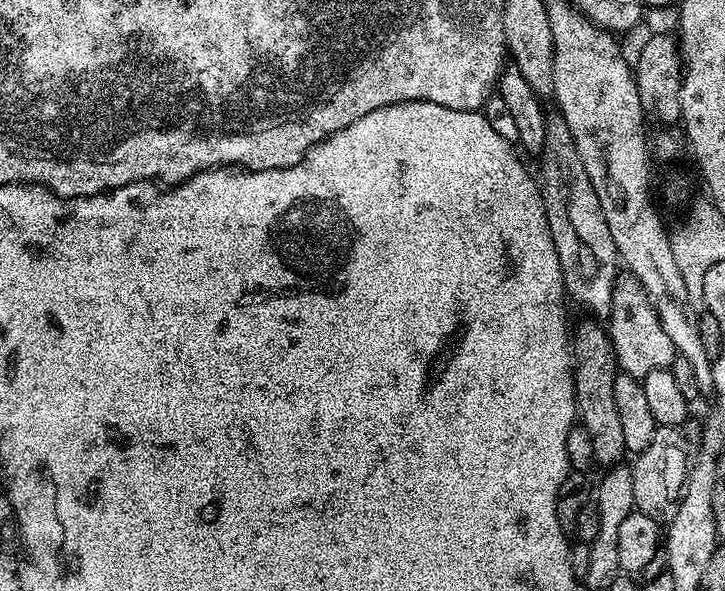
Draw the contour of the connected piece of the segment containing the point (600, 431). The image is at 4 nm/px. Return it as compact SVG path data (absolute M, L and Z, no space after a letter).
M603 327L584 328L577 336L575 333L574 338L570 355L574 361L572 381L576 387L578 420L583 428L590 430L596 464L607 470L621 463L626 456L622 442L622 422L618 419L618 406L614 406L614 378L618 375L616 356L612 352L611 339Z

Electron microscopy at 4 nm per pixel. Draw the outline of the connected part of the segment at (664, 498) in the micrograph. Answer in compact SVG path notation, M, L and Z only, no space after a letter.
M685 422L678 428L657 427L654 438L650 438L650 446L642 450L631 461L632 481L634 482L635 511L646 514L646 518L654 518L661 526L671 524L674 514L678 514L678 506L682 506L684 491L688 488L688 480L692 477L692 467L698 459L698 449L702 436L692 422Z

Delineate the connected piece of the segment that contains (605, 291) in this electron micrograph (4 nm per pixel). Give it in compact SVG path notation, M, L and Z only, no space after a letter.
M552 114L545 119L546 126L546 142L544 143L544 150L538 158L540 163L540 172L544 175L544 184L542 180L542 195L544 197L544 213L548 219L548 225L550 226L550 234L554 238L554 246L558 250L558 262L560 263L560 269L564 275L564 287L567 295L576 304L581 304L588 312L593 312L594 315L600 316L600 318L607 318L612 313L612 287L616 281L618 275L618 257L616 255L616 247L614 246L614 238L610 235L610 226L606 226L606 214L602 214L602 202L598 202L598 194L594 194L594 185L590 183L590 174L586 174L586 166L582 166L582 158L578 158L578 150L574 146L574 138L570 134L570 130L566 126L564 119L558 114Z

